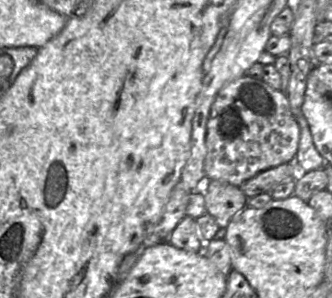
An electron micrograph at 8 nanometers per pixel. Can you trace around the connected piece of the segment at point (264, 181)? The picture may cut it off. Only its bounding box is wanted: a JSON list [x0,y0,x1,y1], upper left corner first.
[239,160,304,198]

